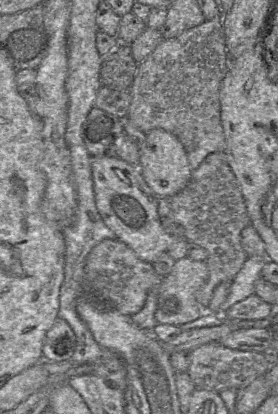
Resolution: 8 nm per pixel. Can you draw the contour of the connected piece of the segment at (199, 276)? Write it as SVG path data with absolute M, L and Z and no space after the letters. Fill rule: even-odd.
M187 256L175 262L169 275L163 277L157 291L155 319L158 324L181 326L197 320L204 309L196 300L196 292L208 280L208 267L205 261L191 260Z

